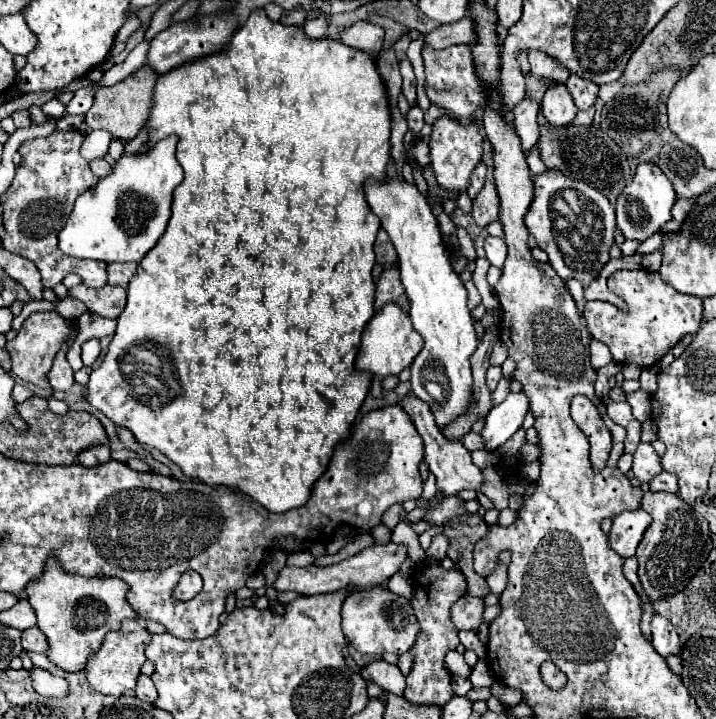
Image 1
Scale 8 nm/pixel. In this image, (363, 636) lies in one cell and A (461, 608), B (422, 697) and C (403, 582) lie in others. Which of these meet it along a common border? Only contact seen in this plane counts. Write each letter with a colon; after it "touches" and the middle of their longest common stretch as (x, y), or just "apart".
A: apart
B: touches (417, 621)
C: touches (395, 593)

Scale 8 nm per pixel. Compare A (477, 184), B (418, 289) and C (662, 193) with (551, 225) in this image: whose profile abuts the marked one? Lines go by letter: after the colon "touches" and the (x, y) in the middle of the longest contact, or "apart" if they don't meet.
A: apart
B: apart
C: touches (614, 217)

